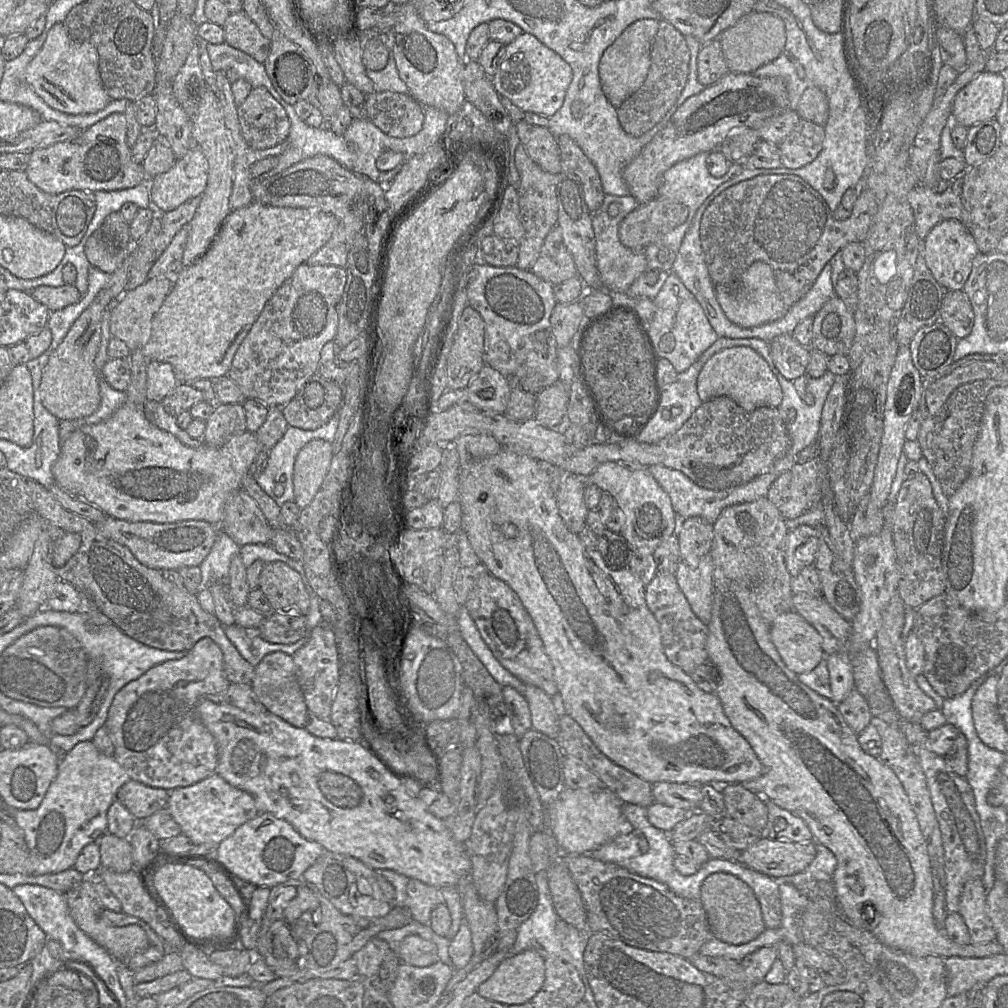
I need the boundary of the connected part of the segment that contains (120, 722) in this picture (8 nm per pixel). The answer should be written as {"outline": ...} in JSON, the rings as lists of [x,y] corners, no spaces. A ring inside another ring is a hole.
{"outline":[[[210,638],[200,639],[185,656],[151,667],[139,678],[123,686],[114,696],[104,726],[114,745],[114,758],[130,779],[150,787],[168,790],[193,785],[215,773],[218,751],[213,735],[200,720],[197,705],[202,700],[229,702],[228,681],[223,667],[223,653]]]}

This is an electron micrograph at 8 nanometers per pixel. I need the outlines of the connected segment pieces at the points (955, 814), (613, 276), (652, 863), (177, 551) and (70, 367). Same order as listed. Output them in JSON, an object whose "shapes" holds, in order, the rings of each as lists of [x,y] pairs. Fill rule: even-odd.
{"shapes":[[[[924,745],[913,747],[926,777],[942,836],[946,875],[946,910],[958,913],[964,884],[972,879],[982,879],[986,861],[985,837],[975,808],[973,790],[965,777],[959,776],[946,765],[943,756],[929,751]]],[[[606,194],[604,196],[601,207],[592,213],[592,227],[596,242],[596,261],[597,268],[600,274],[603,288],[616,298],[624,298],[627,300],[637,300],[638,298],[649,298],[653,300],[663,286],[669,272],[653,269],[646,270],[646,256],[644,252],[634,253],[629,248],[625,247],[619,239],[619,225],[627,214],[638,207],[639,203],[631,196],[616,196]],[[611,203],[619,205],[619,214],[616,217],[610,217],[608,207]],[[645,271],[645,283],[642,279],[634,282],[641,273]]],[[[622,802],[622,813],[627,821],[632,825],[632,832],[619,835],[601,847],[588,853],[584,853],[584,855],[588,855],[589,857],[603,862],[614,863],[632,873],[659,881],[667,885],[673,892],[682,897],[699,900],[701,897],[701,885],[705,878],[707,878],[706,875],[709,873],[709,870],[702,869],[704,864],[694,874],[680,874],[674,867],[674,858],[676,853],[672,846],[670,837],[665,831],[654,827],[649,822],[647,817],[647,808]],[[640,837],[645,837],[647,840],[648,849],[646,851],[640,849]]],[[[107,516],[102,522],[95,523],[98,534],[106,539],[111,539],[126,546],[139,562],[153,569],[174,569],[182,567],[200,566],[202,561],[210,553],[220,528],[202,520],[185,520],[174,523],[153,523],[153,522],[130,522]]],[[[132,253],[110,275],[108,282],[97,294],[92,304],[72,324],[63,341],[50,355],[42,371],[39,387],[41,402],[60,421],[90,416],[99,407],[101,401],[99,376],[94,360],[101,340],[101,318],[104,310],[124,294],[131,262]]]]}

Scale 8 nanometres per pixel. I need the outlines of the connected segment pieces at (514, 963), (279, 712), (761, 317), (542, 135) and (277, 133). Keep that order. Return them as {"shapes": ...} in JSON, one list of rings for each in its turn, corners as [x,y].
{"shapes":[[[[533,949],[508,957],[483,983],[476,993],[504,1004],[520,1005],[531,1001],[545,980],[545,961]]],[[[277,651],[266,655],[254,669],[251,683],[258,700],[267,711],[296,728],[303,728],[308,712],[303,692],[297,681],[293,657]]],[[[754,262],[734,283],[715,285],[715,294],[726,317],[743,327],[756,327],[782,318],[791,306],[782,300],[772,268],[765,262]]],[[[525,119],[515,123],[520,143],[530,158],[544,171],[559,174],[560,153],[556,136],[546,127],[528,123]]],[[[264,87],[252,88],[238,107],[238,119],[244,140],[257,150],[282,143],[290,132],[286,111]]]]}

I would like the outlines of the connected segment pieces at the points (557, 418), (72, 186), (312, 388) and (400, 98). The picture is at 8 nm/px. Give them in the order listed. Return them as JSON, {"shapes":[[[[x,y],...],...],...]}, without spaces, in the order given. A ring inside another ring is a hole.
{"shapes":[[[[558,380],[537,394],[534,419],[546,428],[556,429],[567,415],[569,398],[569,387]]],[[[112,113],[76,138],[57,142],[30,152],[26,169],[29,180],[50,194],[69,190],[115,191],[133,188],[147,179],[142,165],[133,161],[127,145],[127,121],[124,113]]],[[[316,373],[303,384],[296,396],[282,407],[282,412],[289,426],[315,430],[325,425],[339,411],[342,400],[343,388]]],[[[390,91],[365,95],[368,120],[386,135],[407,138],[422,129],[423,106],[412,96]]]]}

